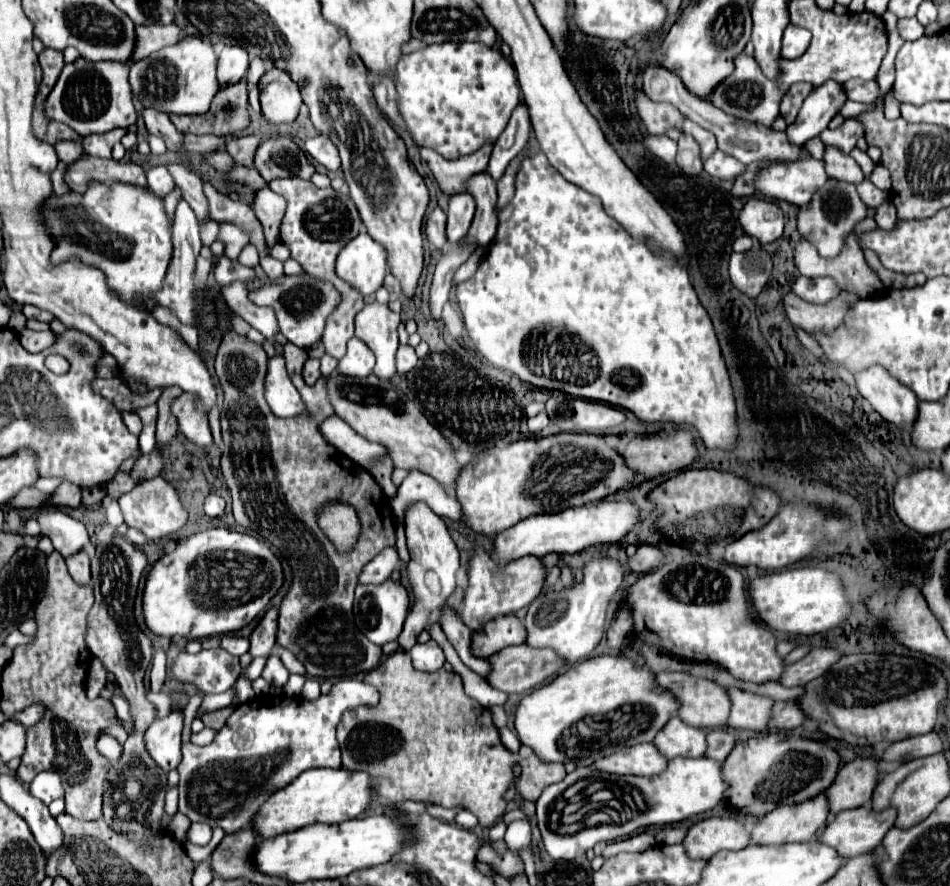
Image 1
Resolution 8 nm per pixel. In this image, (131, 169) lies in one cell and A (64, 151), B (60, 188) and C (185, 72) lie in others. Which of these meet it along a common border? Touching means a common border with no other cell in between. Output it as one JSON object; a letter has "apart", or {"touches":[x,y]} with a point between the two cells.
{"A":{"touches":[75,159]},"B":{"touches":[65,181]},"C":"apart"}

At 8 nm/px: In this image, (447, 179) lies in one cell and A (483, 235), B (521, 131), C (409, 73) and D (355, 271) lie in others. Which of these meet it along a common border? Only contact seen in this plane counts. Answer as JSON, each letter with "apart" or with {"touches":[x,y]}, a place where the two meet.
{"A":{"touches":[472,178]},"B":{"touches":[489,157]},"C":{"touches":[458,156]},"D":"apart"}

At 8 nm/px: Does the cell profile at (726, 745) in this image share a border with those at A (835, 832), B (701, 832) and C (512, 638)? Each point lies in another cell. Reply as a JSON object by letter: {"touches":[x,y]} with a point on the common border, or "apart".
{"A":"apart","B":"apart","C":"apart"}

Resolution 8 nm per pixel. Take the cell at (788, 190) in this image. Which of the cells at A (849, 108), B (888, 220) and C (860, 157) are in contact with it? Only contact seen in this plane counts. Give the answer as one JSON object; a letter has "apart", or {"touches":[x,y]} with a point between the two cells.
{"A":"apart","B":"apart","C":"apart"}

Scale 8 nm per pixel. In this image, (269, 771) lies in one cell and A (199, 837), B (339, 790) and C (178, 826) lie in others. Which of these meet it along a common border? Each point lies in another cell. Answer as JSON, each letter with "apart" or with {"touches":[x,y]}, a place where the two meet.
{"A":{"touches":[204,823]},"B":{"touches":[289,783]},"C":{"touches":[185,815]}}

